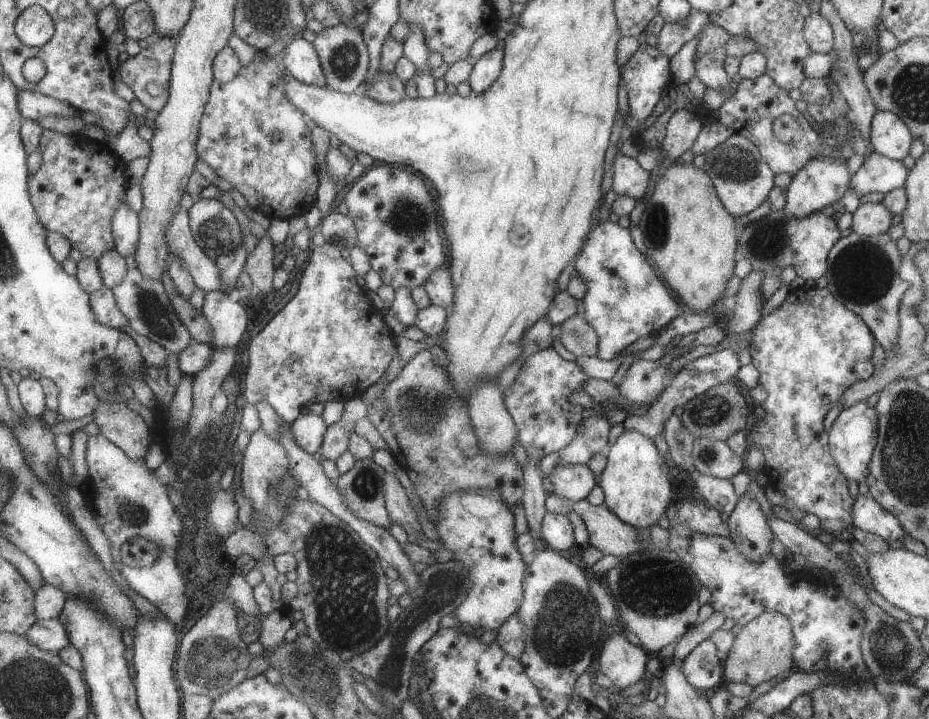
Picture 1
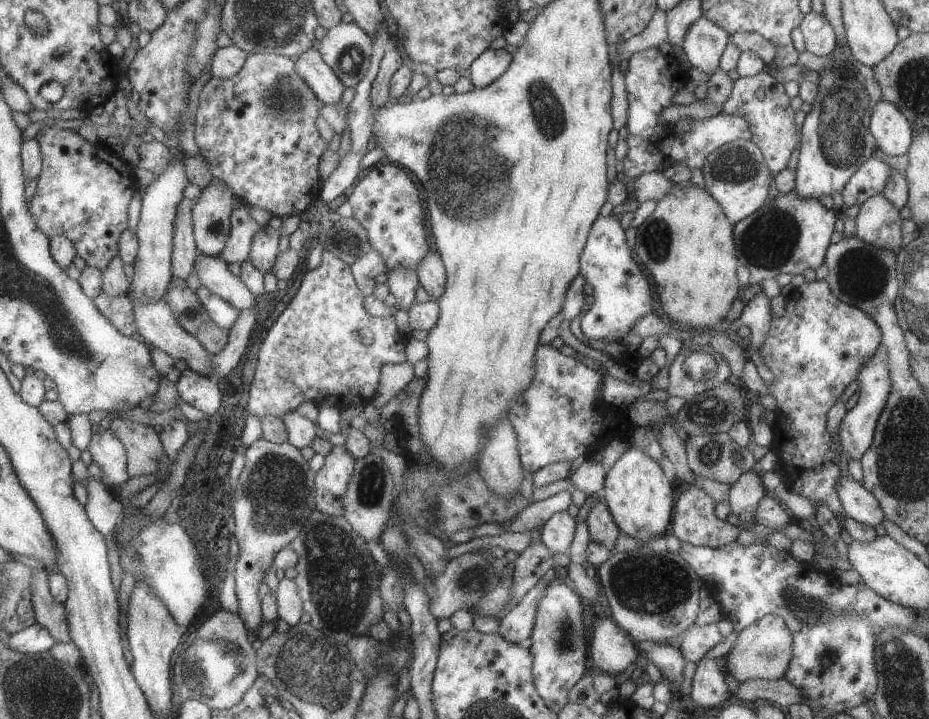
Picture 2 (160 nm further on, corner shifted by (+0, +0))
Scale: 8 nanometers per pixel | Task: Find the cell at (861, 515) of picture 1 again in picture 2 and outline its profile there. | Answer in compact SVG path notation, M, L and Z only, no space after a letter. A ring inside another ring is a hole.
M839 476L837 498L844 516L863 526L875 528L884 519L877 500L859 482L848 476Z

